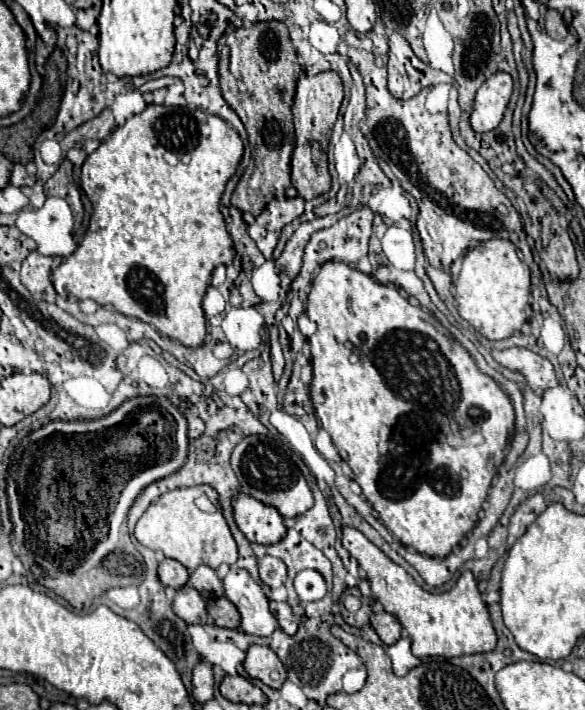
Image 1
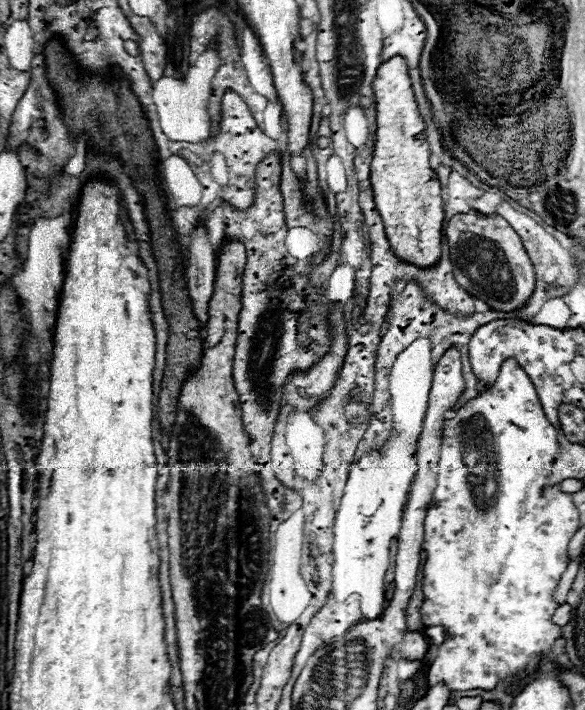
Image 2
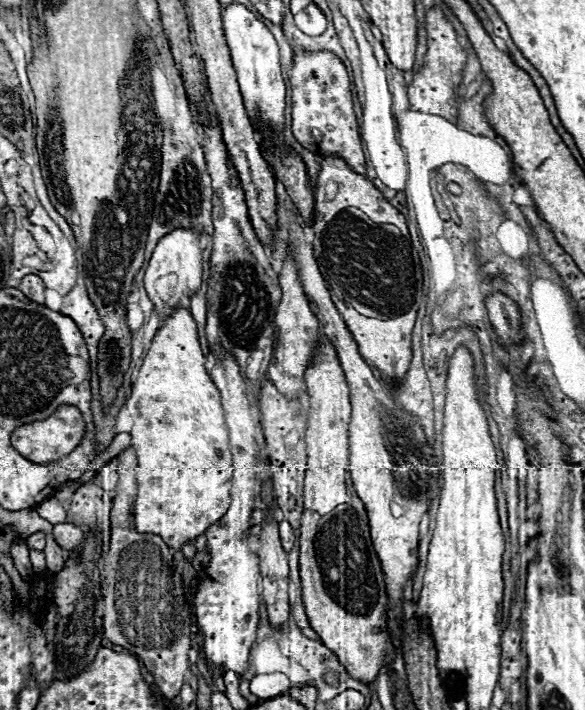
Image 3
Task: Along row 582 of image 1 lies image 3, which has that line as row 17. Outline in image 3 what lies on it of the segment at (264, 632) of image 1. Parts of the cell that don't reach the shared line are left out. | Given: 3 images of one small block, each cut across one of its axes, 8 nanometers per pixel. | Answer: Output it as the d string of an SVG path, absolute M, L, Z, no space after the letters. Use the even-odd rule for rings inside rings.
M230 2L224 12L224 34L232 54L232 64L238 72L238 84L242 90L246 114L252 122L266 122L274 132L284 130L284 80L280 74L280 56L278 44L268 30L268 26L250 12L244 4Z

